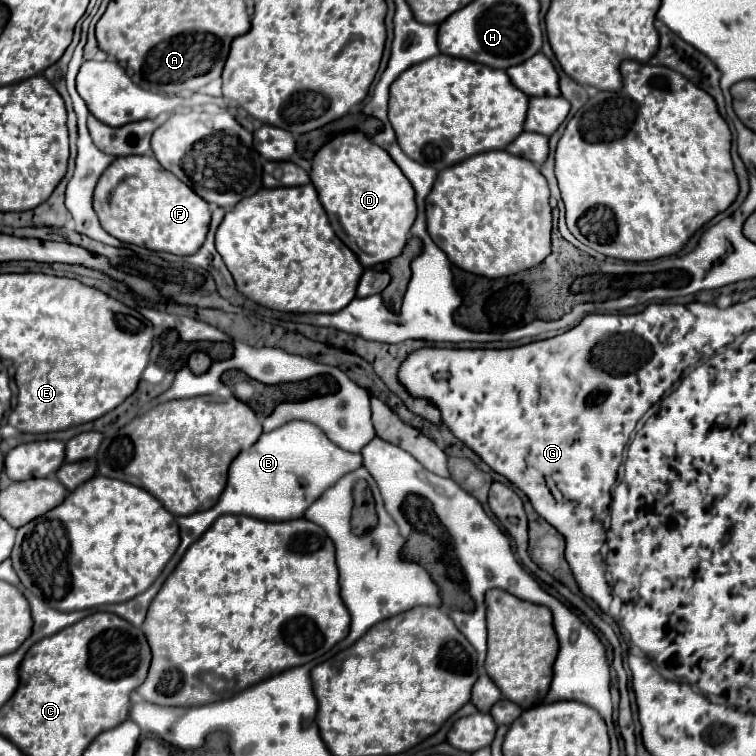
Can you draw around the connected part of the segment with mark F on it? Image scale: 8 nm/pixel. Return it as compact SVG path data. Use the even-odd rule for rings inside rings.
M123 156L115 158L105 174L99 178L93 192L93 210L101 222L101 228L121 242L143 246L157 252L169 252L177 256L195 254L205 242L207 228L211 222L209 204L199 198L187 184L183 184L177 176L167 172L153 156Z

